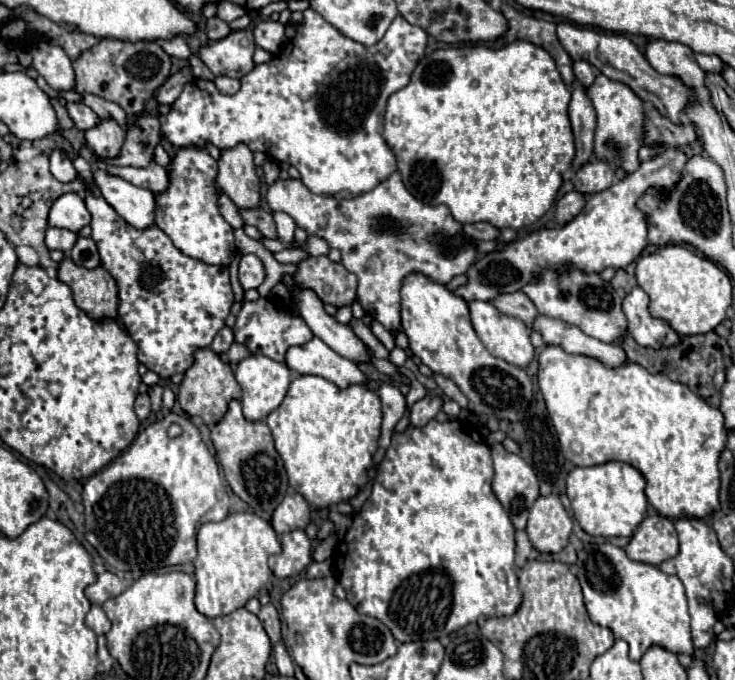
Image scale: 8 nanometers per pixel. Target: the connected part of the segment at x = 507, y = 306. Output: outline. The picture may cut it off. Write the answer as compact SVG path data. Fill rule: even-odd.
M516 291L516 293L510 293L510 295L498 295L498 299L494 299L492 305L498 311L502 311L502 313L506 313L510 317L522 319L528 327L532 325L534 317L538 315L534 303L522 291Z

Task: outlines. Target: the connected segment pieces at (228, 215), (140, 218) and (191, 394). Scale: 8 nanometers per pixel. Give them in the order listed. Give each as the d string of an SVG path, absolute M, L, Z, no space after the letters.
M224 193L220 195L218 205L220 205L222 217L224 217L234 229L242 229L242 227L244 227L244 219L242 219L242 215L240 215L240 209L238 209L238 207L236 207Z
M96 169L94 171L94 183L100 191L100 195L116 209L116 213L120 217L124 217L132 227L136 229L146 229L154 223L154 195L148 189L136 187L132 183L128 183L126 179L118 177L118 175L110 175L106 169Z
M198 349L194 353L194 363L192 367L184 373L184 379L178 389L178 403L188 415L198 415L206 425L214 425L222 419L222 415L228 409L230 399L240 399L242 389L234 379L234 373L228 363L220 359L218 353L212 349Z

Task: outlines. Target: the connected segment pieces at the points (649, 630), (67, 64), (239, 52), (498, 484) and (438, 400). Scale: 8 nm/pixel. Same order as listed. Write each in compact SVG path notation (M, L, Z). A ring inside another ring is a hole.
M586 543L584 549L578 551L578 561L572 565L572 573L580 579L590 619L602 627L606 625L614 633L614 637L624 639L630 645L630 659L640 661L640 657L652 645L660 645L672 653L694 655L684 585L676 575L666 575L656 565L632 561L622 547L616 547L612 543Z
M40 41L32 49L32 67L46 79L46 83L56 91L74 89L74 71L72 61L62 47Z
M250 29L230 31L224 39L212 41L198 51L198 57L206 63L206 67L214 75L226 75L232 79L240 79L254 69L254 37Z
M492 443L494 479L492 491L504 505L516 529L526 529L528 513L538 497L538 477L534 469L514 453L508 453L502 443Z
M426 395L418 403L412 405L410 409L410 423L416 427L426 425L430 419L436 417L436 413L442 409L442 397L440 395Z

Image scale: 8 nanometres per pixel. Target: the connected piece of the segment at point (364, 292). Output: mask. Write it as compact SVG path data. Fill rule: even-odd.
M392 173L386 181L382 181L376 189L356 197L356 199L336 199L328 195L314 195L304 187L302 181L296 179L278 179L270 185L266 193L266 201L272 211L288 213L298 227L302 227L308 235L318 235L328 241L330 247L340 249L342 265L358 275L358 301L364 311L374 311L374 319L382 323L388 331L400 329L400 283L412 273L420 271L438 283L450 283L452 277L466 273L476 259L476 243L472 243L464 231L462 223L458 223L446 205L424 205L416 197L408 193L404 187L400 173Z

